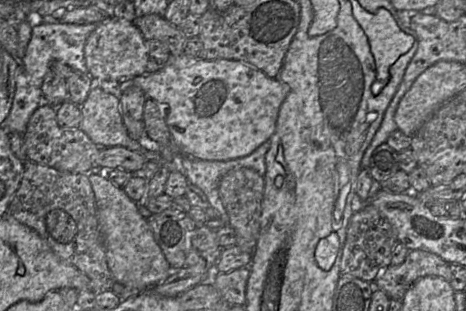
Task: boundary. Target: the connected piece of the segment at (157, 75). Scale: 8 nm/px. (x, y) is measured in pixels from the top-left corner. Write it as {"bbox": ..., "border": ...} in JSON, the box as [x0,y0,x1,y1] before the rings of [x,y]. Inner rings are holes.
{"bbox":[117,54,289,161],"border":[[[181,54],[181,55],[178,55],[178,56],[170,55],[170,57],[168,58],[168,61],[164,65],[164,67],[162,67],[161,69],[159,69],[159,70],[157,70],[155,72],[145,73],[143,75],[135,76],[135,77],[132,77],[132,78],[129,78],[129,79],[117,79],[117,80],[123,80],[120,83],[120,90],[121,91],[125,90],[129,86],[135,85],[135,86],[137,86],[137,87],[139,87],[139,88],[141,88],[143,90],[143,92],[144,92],[144,94],[146,95],[147,98],[151,98],[155,102],[157,102],[160,105],[160,107],[162,107],[162,109],[164,110],[166,123],[168,125],[168,128],[169,128],[175,142],[179,146],[182,155],[183,156],[191,156],[191,157],[201,159],[201,160],[225,161],[225,160],[235,159],[235,158],[239,158],[239,157],[244,157],[244,156],[247,156],[247,155],[251,154],[253,151],[255,151],[259,146],[261,146],[266,141],[269,141],[270,138],[272,137],[272,135],[274,134],[275,130],[276,130],[276,124],[277,124],[277,119],[278,119],[278,114],[279,114],[280,107],[281,107],[282,103],[284,102],[284,100],[286,99],[286,97],[288,95],[288,92],[289,92],[288,85],[283,83],[281,80],[279,80],[279,78],[270,78],[263,71],[259,70],[258,68],[256,68],[253,65],[250,65],[248,63],[244,63],[242,61],[232,60],[232,59],[208,60],[208,59],[205,59],[205,58],[194,58],[194,57],[185,55],[185,54]]]}

